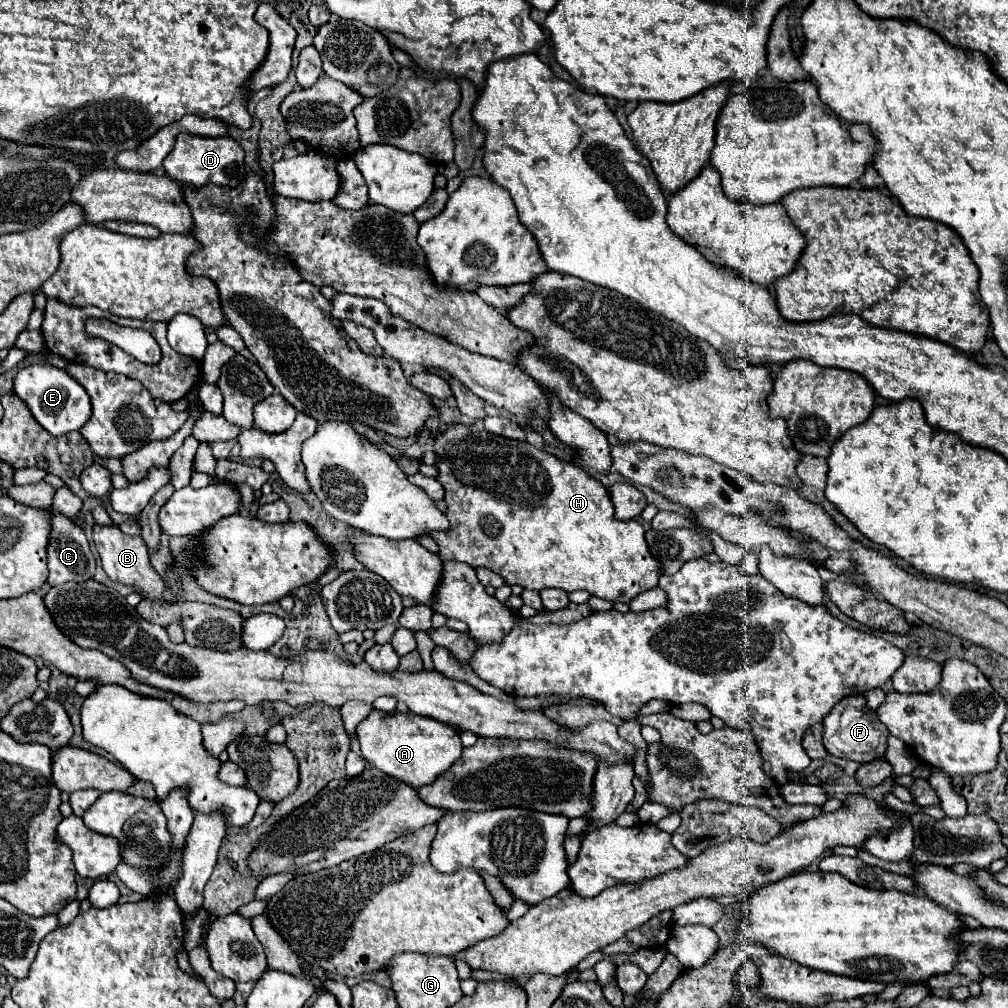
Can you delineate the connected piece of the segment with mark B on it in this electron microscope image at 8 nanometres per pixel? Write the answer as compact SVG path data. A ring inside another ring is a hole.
M96 524L94 526L94 544L96 544L96 550L100 554L104 572L108 574L110 580L132 586L134 592L138 592L144 600L154 600L154 602L164 600L166 586L164 586L160 574L152 568L148 546L146 546L146 542L142 538L122 534L118 530L118 526L100 526L100 524Z

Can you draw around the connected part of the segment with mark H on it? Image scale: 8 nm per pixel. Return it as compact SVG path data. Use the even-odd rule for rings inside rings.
M450 424L446 426L444 432L440 432L436 438L434 438L434 444L432 444L434 452L436 452L436 470L438 470L438 476L436 480L444 486L446 490L446 512L444 516L450 520L450 532L430 532L432 540L438 544L440 548L440 558L444 562L448 560L454 560L454 562L466 562L468 566L472 568L488 568L496 574L500 574L506 584L518 584L526 590L542 590L542 588L557 588L560 590L566 590L566 592L574 592L574 590L586 590L590 594L596 594L600 598L606 598L606 600L612 600L612 602L630 602L634 596L638 596L640 592L644 590L650 590L654 586L658 586L658 578L660 578L660 564L658 560L652 558L650 550L648 550L648 544L644 540L644 528L636 522L636 520L630 520L630 522L622 522L622 520L616 520L614 518L614 506L612 506L612 500L610 500L610 494L608 494L608 488L604 488L596 478L588 475L588 472L584 472L580 466L576 464L570 464L568 458L564 458L564 462L560 458L556 458L554 454L548 454L546 450L540 450L540 448L534 448L532 444L528 442L518 442L518 440L510 440L510 438L502 438L502 436L494 436L492 432L486 432L486 430L476 430L472 426L466 426L466 424Z

